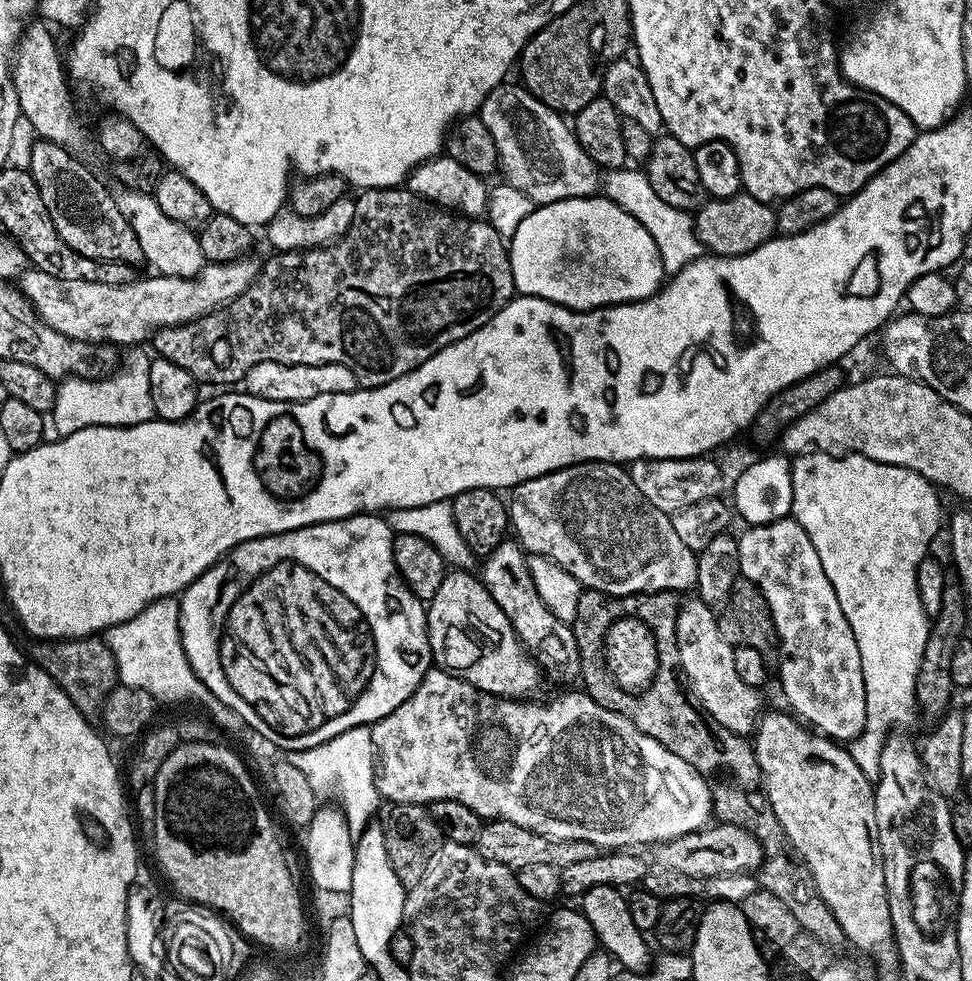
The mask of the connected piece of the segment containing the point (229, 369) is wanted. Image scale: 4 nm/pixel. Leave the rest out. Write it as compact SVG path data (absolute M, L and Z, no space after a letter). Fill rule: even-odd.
M397 186L395 188L378 188L375 190L364 190L361 191L355 197L356 203L356 213L354 214L352 220L350 221L347 231L339 237L335 242L328 244L323 247L309 248L307 251L298 252L281 252L275 258L277 260L272 260L269 262L265 268L257 275L256 279L253 280L250 287L248 287L247 292L243 292L241 296L235 296L231 302L216 308L213 312L208 313L207 316L201 316L199 320L191 320L188 324L178 324L172 328L160 328L155 332L155 335L151 337L150 344L156 347L155 355L157 357L174 362L178 366L182 366L182 370L186 370L190 375L195 376L197 381L204 382L204 380L209 380L212 384L228 384L224 386L232 386L235 382L243 381L245 372L248 371L250 366L254 366L258 362L278 362L279 364L341 364L346 366L354 374L357 385L366 388L377 388L382 386L386 382L390 382L394 378L402 378L406 373L412 372L418 367L422 362L429 360L433 354L438 350L442 350L446 345L454 343L456 340L461 340L466 338L473 332L476 328L481 328L484 323L490 318L494 318L494 314L500 311L505 304L513 297L515 288L513 286L512 271L509 266L508 258L508 245L506 240L501 236L500 229L495 223L487 224L487 219L484 218L457 218L451 211L445 210L441 205L433 204L430 200L422 200L420 197L415 196L411 190L405 190L403 187Z

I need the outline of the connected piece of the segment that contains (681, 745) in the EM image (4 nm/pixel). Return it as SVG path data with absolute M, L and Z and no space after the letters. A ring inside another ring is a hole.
M581 591L578 598L578 610L574 614L574 622L571 626L574 638L578 642L578 654L580 655L579 679L584 680L583 691L591 700L598 702L604 708L609 708L611 712L621 712L638 731L658 742L662 742L662 746L666 746L666 750L670 750L674 754L678 754L678 758L690 762L690 766L694 766L696 772L707 774L710 777L708 789L712 791L712 811L715 819L725 824L739 824L748 832L752 832L754 838L758 838L758 842L762 846L764 863L758 869L759 887L765 892L782 898L786 910L790 910L790 914L794 914L797 925L803 931L814 934L814 938L818 938L829 946L843 945L845 943L844 931L842 926L838 926L838 918L834 918L830 906L826 906L826 902L822 902L822 894L818 894L814 874L810 874L810 870L801 860L796 849L793 848L788 840L786 830L782 830L782 822L778 822L778 818L770 806L768 794L764 791L764 775L761 774L756 761L755 747L745 737L738 735L737 732L731 732L726 730L726 726L717 724L705 712L699 700L692 695L692 689L686 686L686 681L680 671L680 655L678 654L678 642L676 641L676 614L681 603L681 597L675 592L608 596L604 592ZM623 616L638 617L650 629L656 643L656 653L658 654L656 673L647 689L639 694L626 688L619 688L615 680L608 675L608 669L604 667L604 635L608 633L608 627L615 620L622 619Z

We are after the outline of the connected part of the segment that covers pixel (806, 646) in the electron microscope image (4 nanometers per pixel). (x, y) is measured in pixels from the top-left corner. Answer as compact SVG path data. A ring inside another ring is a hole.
M794 518L748 526L743 530L745 532L736 540L738 572L743 579L758 586L768 603L772 624L776 627L778 652L780 648L780 688L788 699L787 707L817 733L837 742L855 740L863 732L866 722L862 658L858 654L854 630L838 602L838 594L834 594L834 586L830 586L830 578L826 578L826 570L822 570L818 550L814 550L814 542L810 542L810 534L806 534Z

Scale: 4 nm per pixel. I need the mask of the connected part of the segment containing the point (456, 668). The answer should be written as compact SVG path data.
M452 570L442 578L442 584L438 586L438 594L427 601L426 611L428 614L428 641L432 651L432 663L435 667L451 676L462 678L470 682L483 692L489 692L495 696L507 696L509 698L524 698L539 686L542 681L542 669L531 656L524 650L512 624L502 614L498 602L490 598L483 579L472 577L473 573L468 570Z

